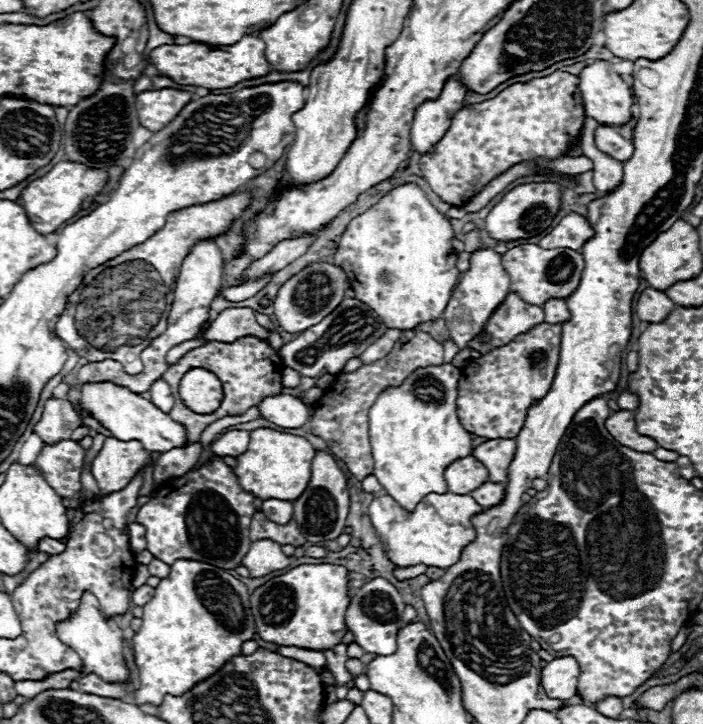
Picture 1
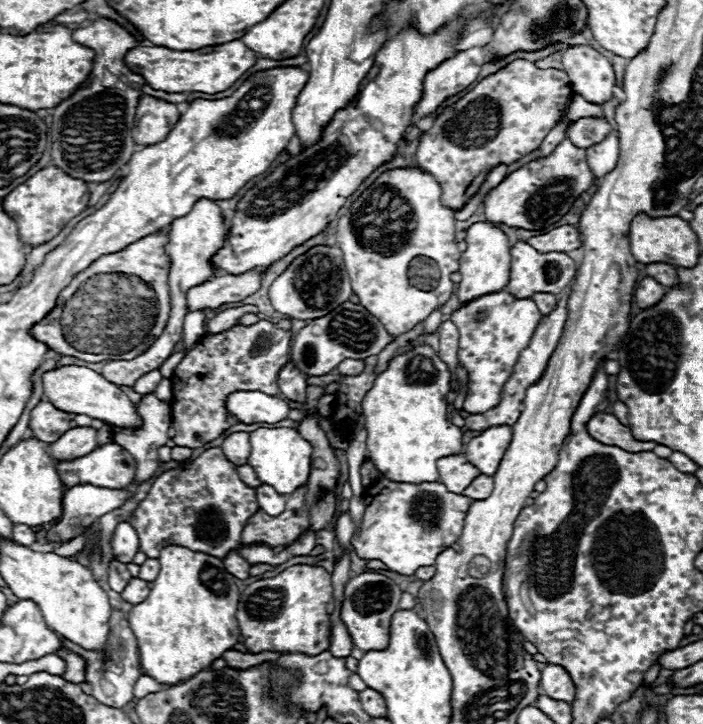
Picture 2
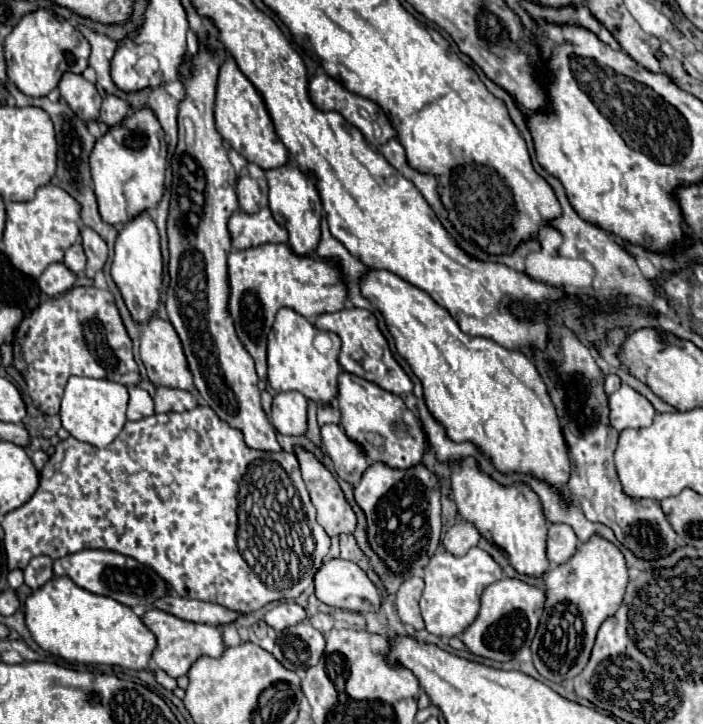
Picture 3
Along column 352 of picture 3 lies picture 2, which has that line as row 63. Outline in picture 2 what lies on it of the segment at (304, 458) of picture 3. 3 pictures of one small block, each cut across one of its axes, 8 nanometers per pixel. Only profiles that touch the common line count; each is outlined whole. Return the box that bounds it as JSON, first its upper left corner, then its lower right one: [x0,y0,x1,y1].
[416,60,570,210]

